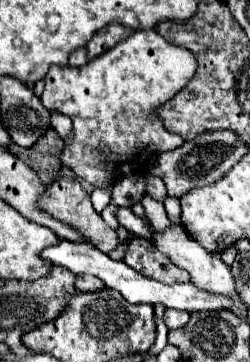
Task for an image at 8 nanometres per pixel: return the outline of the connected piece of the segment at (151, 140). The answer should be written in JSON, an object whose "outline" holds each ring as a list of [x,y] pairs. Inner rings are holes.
{"outline":[[[154,29],[134,31],[132,37],[120,41],[102,55],[92,57],[82,67],[52,65],[44,77],[44,93],[40,99],[50,111],[68,115],[74,125],[74,133],[70,139],[66,139],[64,151],[60,155],[62,163],[70,167],[78,177],[90,181],[92,185],[114,183],[118,175],[144,173],[146,169],[142,167],[150,167],[156,159],[154,157],[156,153],[176,149],[184,143],[180,135],[172,135],[164,127],[156,127],[152,111],[156,109],[156,105],[162,105],[168,99],[172,99],[192,79],[194,71],[196,71],[196,59],[192,57],[192,53],[182,47],[170,45]]]}

